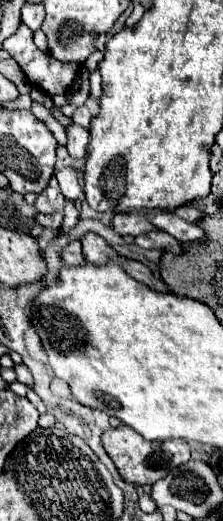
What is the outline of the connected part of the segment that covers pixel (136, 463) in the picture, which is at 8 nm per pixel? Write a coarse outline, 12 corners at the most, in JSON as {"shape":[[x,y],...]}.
{"shape":[[128,426],[102,444],[130,484],[154,484],[190,460],[184,440],[148,442]]}

